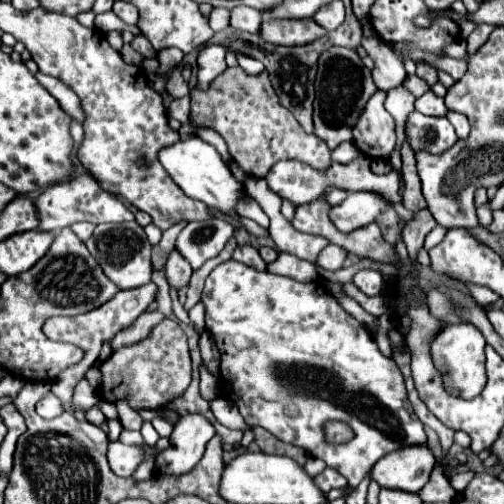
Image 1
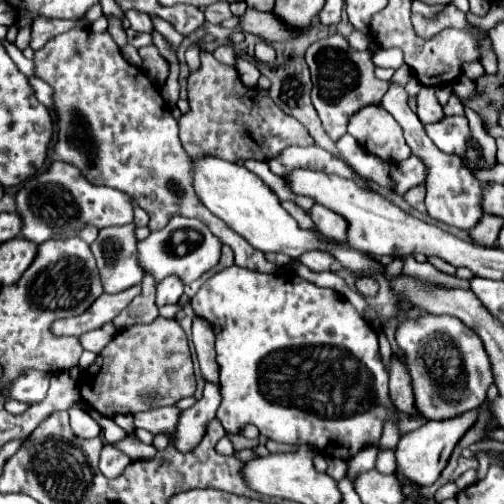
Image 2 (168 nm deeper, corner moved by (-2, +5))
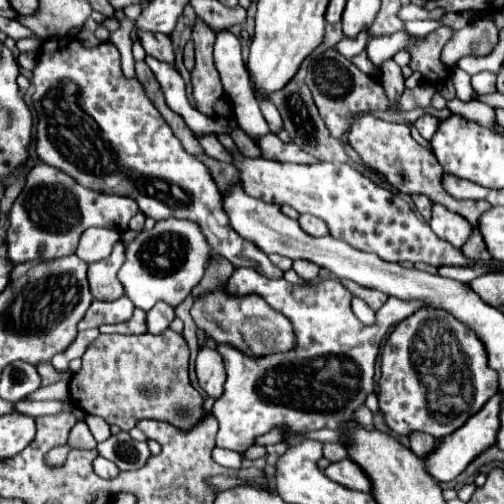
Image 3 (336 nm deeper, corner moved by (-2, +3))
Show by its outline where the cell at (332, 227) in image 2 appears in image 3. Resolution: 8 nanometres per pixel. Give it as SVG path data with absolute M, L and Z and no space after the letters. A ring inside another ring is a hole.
M302 214L298 218L298 224L304 232L308 232L310 236L326 236L328 234L328 226L324 220L316 218L316 216L310 216L310 214Z

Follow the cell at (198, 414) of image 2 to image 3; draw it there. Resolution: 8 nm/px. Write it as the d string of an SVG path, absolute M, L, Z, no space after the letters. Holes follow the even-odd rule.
M208 340L196 358L196 374L200 388L206 390L206 394L214 400L218 400L224 392L224 382L226 382L226 372L222 366L222 358L216 350L216 342Z

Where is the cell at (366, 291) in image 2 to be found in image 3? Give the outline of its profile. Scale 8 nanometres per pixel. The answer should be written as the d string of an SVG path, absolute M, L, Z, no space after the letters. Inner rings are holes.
M342 280L342 284L356 296L356 298L360 298L360 300L364 300L372 310L378 310L386 300L388 300L388 296L384 294L384 292L378 292L378 290L368 290L368 288L364 288L364 286L356 286L354 282L350 282L350 280Z

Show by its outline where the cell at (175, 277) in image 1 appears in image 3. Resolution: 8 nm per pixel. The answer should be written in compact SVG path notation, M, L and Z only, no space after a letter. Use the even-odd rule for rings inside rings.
M156 302L156 306L152 310L148 310L148 332L152 334L160 334L168 328L168 324L174 320L174 306L168 306L166 302Z

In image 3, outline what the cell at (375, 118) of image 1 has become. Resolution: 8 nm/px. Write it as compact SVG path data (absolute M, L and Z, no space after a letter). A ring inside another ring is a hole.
M364 114L362 118L358 118L352 124L348 136L350 136L352 148L360 154L360 158L364 160L364 164L380 170L396 190L400 190L404 194L426 194L432 202L444 204L448 210L462 214L474 226L478 224L480 216L486 210L490 210L488 202L484 202L484 200L456 200L456 198L450 198L442 190L442 186L440 186L442 166L438 164L438 160L432 154L432 150L420 146L412 138L408 126L400 126L400 124L394 124L394 122L376 118L372 114Z

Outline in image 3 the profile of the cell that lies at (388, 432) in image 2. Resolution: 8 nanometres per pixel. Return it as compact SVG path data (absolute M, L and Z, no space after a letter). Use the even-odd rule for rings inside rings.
M353 296L351 306L355 316L364 325L372 325L375 323L375 312L363 300Z

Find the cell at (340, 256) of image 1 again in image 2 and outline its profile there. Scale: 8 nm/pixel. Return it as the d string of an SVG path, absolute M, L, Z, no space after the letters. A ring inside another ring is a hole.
M308 252L308 254L300 256L298 262L308 266L312 272L324 272L330 268L330 264L334 260L332 260L332 256L324 256L324 252Z

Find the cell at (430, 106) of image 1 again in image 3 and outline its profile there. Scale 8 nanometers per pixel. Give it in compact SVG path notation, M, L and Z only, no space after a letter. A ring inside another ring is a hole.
M422 114L422 116L414 122L414 126L418 128L418 132L420 132L426 140L430 140L432 134L436 132L436 128L438 128L438 118L432 116L432 114Z

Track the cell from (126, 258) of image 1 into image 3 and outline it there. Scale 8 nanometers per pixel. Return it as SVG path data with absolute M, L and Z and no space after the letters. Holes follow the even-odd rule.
M116 242L112 254L108 258L104 258L104 262L94 262L88 268L88 282L90 282L90 290L92 296L96 300L118 300L120 296L124 296L124 286L120 286L118 280L118 270L124 264L124 242Z

